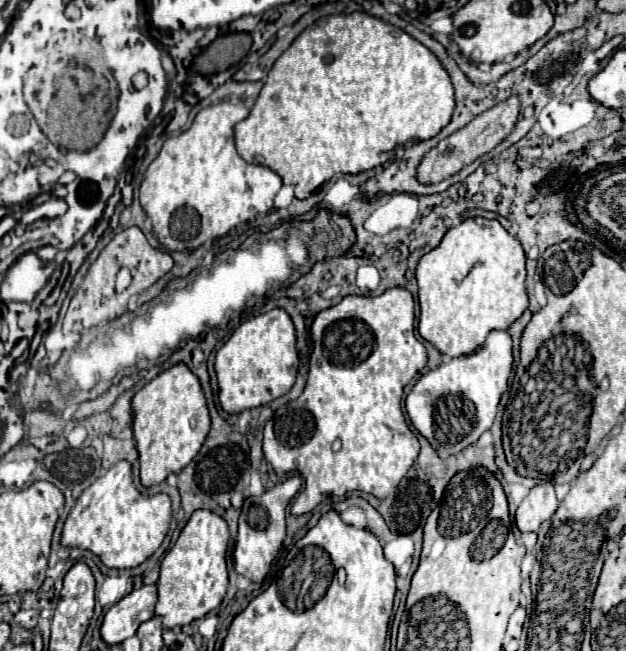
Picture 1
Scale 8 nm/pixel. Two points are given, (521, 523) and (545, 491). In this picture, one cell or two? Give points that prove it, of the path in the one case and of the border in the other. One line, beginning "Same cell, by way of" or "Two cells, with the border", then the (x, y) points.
Same cell, by way of (537, 509)

